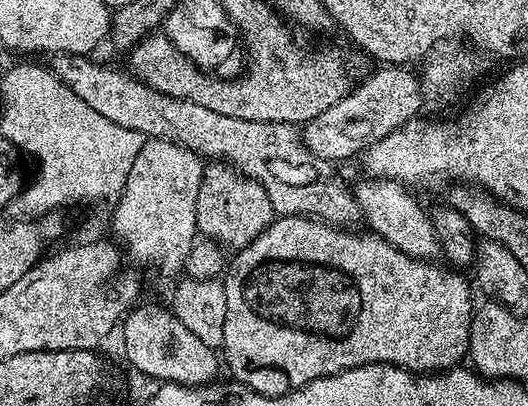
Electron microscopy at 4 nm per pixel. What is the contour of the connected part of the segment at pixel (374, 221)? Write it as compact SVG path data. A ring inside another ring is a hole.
M365 178L358 187L354 189L354 196L360 206L362 219L368 226L368 229L374 235L378 235L395 245L401 252L417 259L431 260L440 253L440 244L438 236L435 234L433 220L430 213L421 208L420 204L408 193L410 192L406 185L398 183L397 180L383 180L380 178Z

